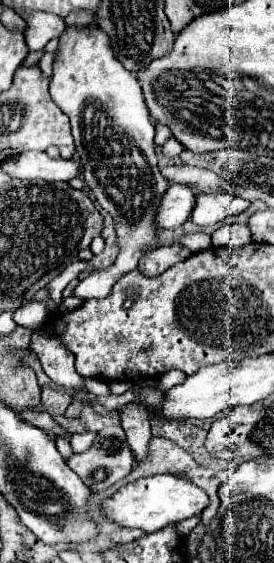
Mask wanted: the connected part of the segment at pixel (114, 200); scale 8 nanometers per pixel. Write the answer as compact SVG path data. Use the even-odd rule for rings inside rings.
M66 27L66 31L60 35L60 47L56 51L54 59L54 75L50 81L50 97L52 101L70 117L72 135L76 143L76 153L80 155L82 163L82 175L86 187L94 193L96 201L104 211L108 211L114 219L114 231L116 231L116 245L118 245L118 257L112 267L90 273L84 281L80 281L74 287L74 297L88 299L88 297L106 297L110 293L110 287L116 283L122 273L128 273L136 269L140 257L154 249L158 243L158 225L156 215L162 203L162 197L168 189L168 179L162 177L156 161L156 145L154 145L154 123L148 113L148 107L142 97L140 83L130 71L114 59L114 53L110 51L110 45L106 43L106 35L98 31L98 27L86 27L84 31L78 31L76 27Z

